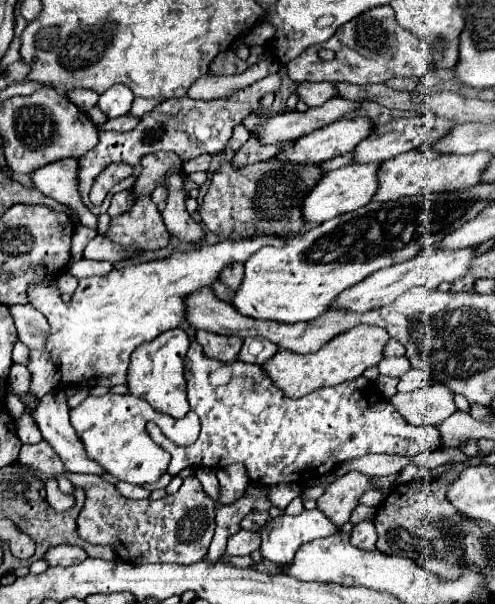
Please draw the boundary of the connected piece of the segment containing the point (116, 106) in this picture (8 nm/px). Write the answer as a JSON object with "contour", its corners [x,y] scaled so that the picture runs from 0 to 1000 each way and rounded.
{"contour":[[[230,139],[226,146],[218,146],[210,156],[202,156],[198,166],[198,179],[218,192],[218,195],[234,195],[234,192],[251,192],[263,185],[267,179],[267,166],[271,156],[259,142],[251,139]]]}

